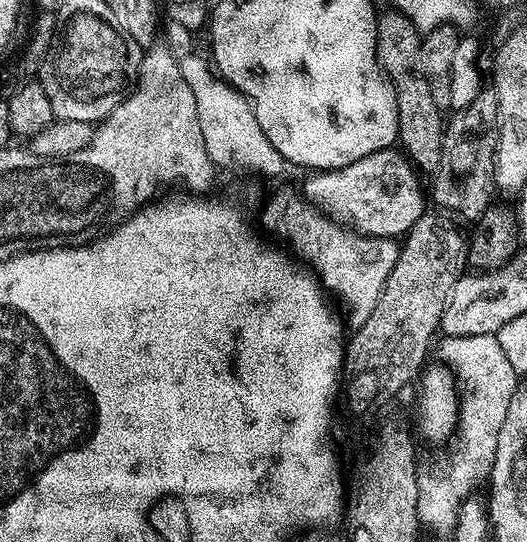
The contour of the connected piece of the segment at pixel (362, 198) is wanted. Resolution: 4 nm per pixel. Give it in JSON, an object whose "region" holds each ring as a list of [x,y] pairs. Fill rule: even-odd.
{"region":[[[396,148],[384,149],[378,153],[367,155],[342,169],[310,172],[303,197],[318,214],[324,214],[330,221],[336,222],[354,234],[360,234],[362,237],[401,239],[408,233],[411,226],[427,212],[426,194],[425,197],[421,194],[421,187],[413,172],[415,171],[410,162]]]}

